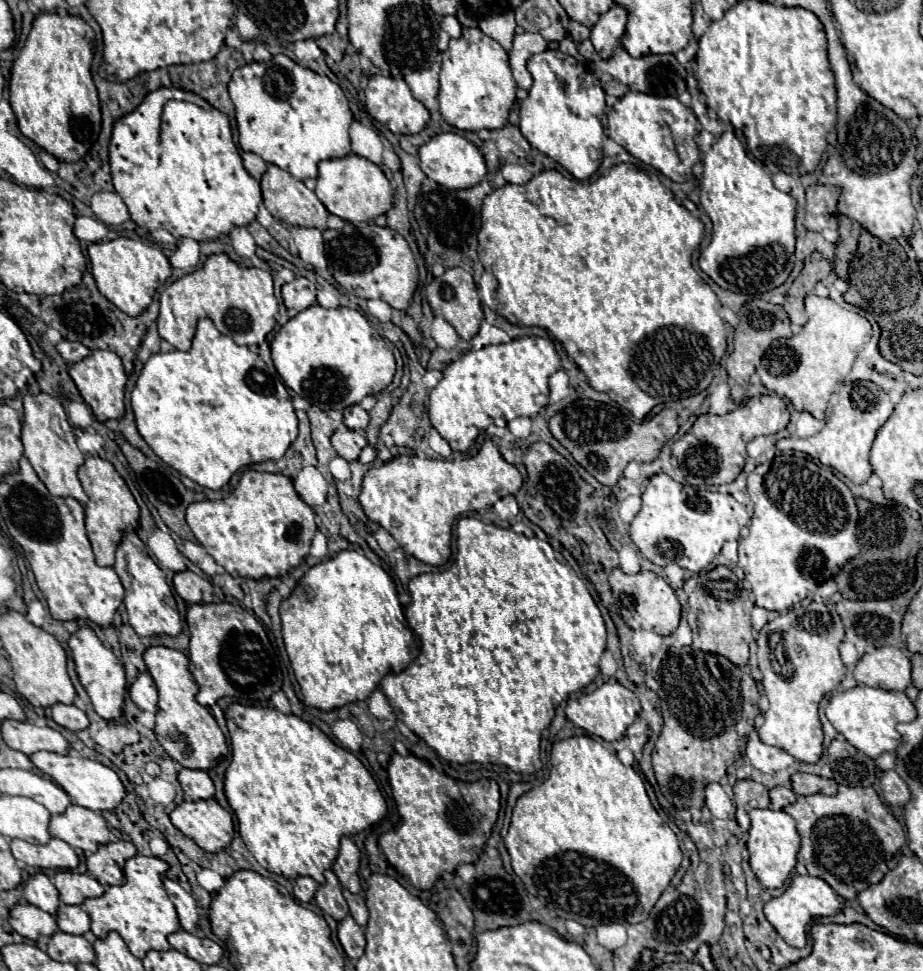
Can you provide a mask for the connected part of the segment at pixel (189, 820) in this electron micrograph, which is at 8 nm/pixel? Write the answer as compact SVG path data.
M216 799L184 801L170 813L170 819L176 829L180 829L204 851L220 853L232 843L232 815L220 807Z

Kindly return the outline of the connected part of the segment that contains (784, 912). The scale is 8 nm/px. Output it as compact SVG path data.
M794 875L790 887L780 897L774 897L772 901L768 901L764 907L768 921L774 925L778 935L786 943L790 943L792 947L804 947L806 945L808 927L812 925L814 917L836 915L838 911L840 911L840 897L834 893L834 889L826 881L822 881L818 877L810 877L810 875L806 875L806 877Z

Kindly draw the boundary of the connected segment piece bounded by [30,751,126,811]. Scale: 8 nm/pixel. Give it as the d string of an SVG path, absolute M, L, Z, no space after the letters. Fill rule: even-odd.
M38 751L38 753L30 755L30 761L40 771L44 771L48 777L52 777L52 781L58 783L72 797L74 803L78 803L82 807L88 807L92 811L114 809L114 807L120 805L122 797L126 795L124 785L122 785L120 777L116 775L114 769L110 769L110 767L98 763L98 761L80 757L76 753L64 753L62 755L62 753L54 753L54 751Z

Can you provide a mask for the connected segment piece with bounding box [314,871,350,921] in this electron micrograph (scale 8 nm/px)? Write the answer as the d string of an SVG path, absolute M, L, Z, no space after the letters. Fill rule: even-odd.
M326 871L324 875L326 875L326 883L318 887L314 899L324 913L332 915L336 921L342 921L350 913L346 899L342 895L342 885L338 877L334 875L334 871Z

